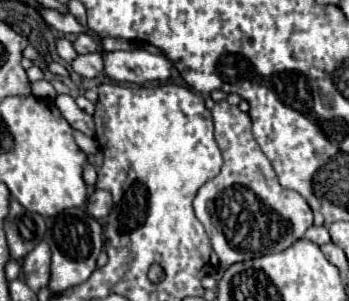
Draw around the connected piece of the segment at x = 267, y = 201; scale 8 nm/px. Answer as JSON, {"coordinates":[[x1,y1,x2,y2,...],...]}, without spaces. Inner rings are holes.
{"coordinates":[[217,102,213,108,215,140,223,152,223,168,219,176,205,182,193,202,195,214,205,226,221,268,257,256,281,252,301,240,313,224,309,204,293,190,283,190,269,158,261,152,251,134,251,118,237,106]]}

